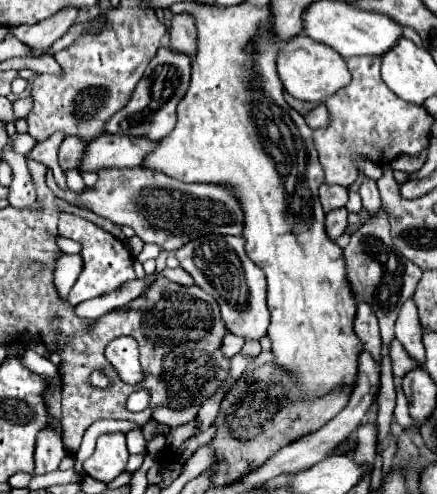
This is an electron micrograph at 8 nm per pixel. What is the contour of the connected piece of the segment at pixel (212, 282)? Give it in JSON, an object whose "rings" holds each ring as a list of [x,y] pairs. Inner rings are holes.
{"rings":[[[221,234],[201,236],[187,242],[183,248],[175,250],[175,256],[181,262],[181,268],[185,268],[193,276],[195,284],[219,302],[221,316],[229,332],[239,334],[245,340],[249,338],[259,340],[267,332],[269,326],[269,310],[265,302],[267,280],[261,268],[257,268],[257,264],[249,260],[245,252],[245,238]]]}

